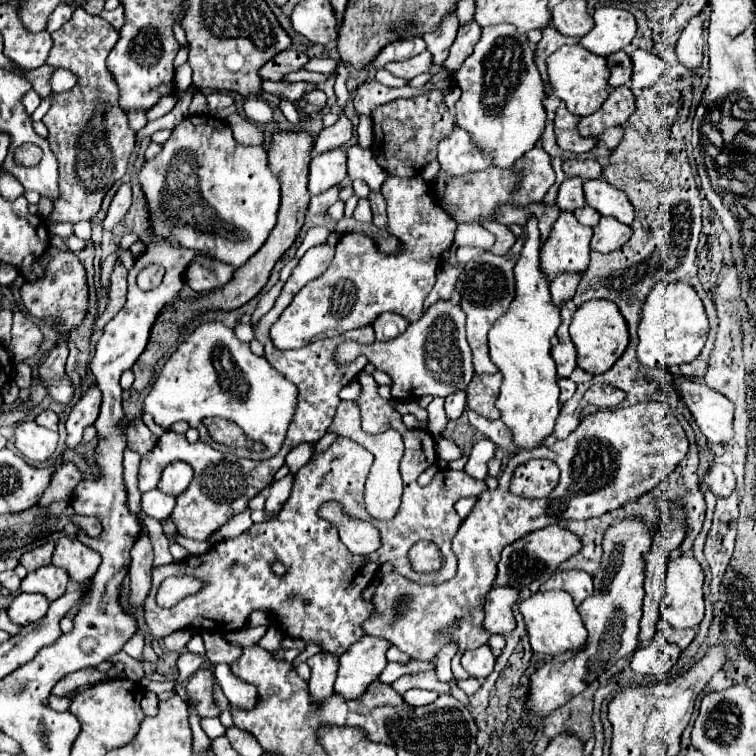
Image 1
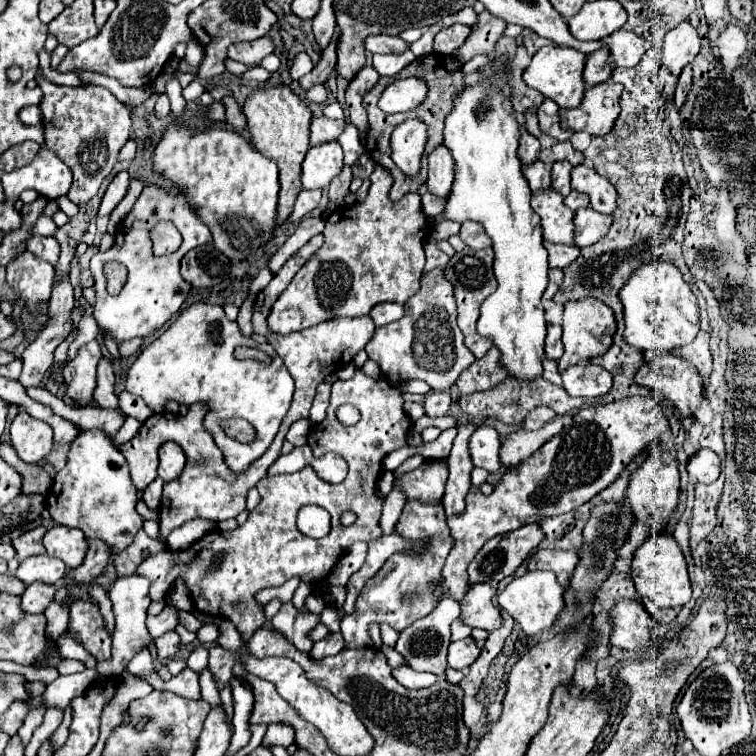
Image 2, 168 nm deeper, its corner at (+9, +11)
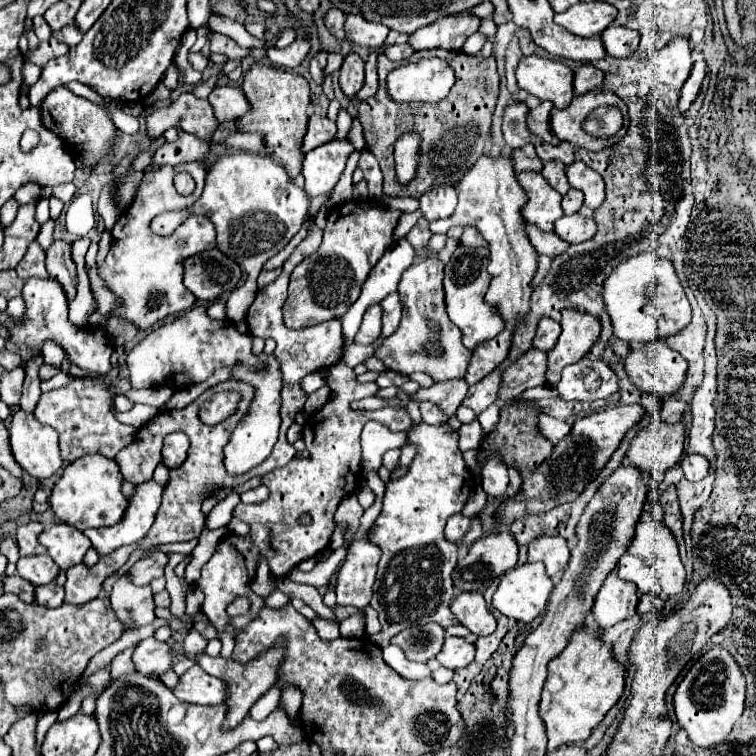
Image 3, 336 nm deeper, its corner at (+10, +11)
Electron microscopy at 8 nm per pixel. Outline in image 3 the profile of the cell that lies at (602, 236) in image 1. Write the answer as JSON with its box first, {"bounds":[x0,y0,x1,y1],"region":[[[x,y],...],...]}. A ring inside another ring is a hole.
{"bounds":[554,213,596,243],"region":[[[576,213],[576,215],[564,215],[556,221],[554,225],[558,237],[562,241],[568,241],[568,243],[582,243],[582,241],[588,241],[596,235],[596,221],[592,217],[586,217],[582,213]]]}

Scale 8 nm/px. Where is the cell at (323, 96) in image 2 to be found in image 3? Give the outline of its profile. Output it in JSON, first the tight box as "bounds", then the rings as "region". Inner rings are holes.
{"bounds":[324,50,344,77],"region":[[[340,50],[331,52],[329,55],[327,59],[328,64],[324,70],[325,77],[330,76],[334,71],[339,69],[344,59]]]}

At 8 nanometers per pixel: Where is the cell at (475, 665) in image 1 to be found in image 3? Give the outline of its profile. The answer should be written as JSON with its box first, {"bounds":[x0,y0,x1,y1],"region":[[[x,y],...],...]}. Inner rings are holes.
{"bounds":[436,637,476,669],"region":[[[446,637],[442,651],[436,655],[438,663],[448,669],[466,667],[474,659],[476,647],[462,637]]]}

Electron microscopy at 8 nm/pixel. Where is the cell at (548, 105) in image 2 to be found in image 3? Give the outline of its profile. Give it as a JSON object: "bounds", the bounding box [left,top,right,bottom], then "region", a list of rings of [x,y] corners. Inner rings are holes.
{"bounds":[528,101,560,145],"region":[[[542,101],[542,105],[538,105],[536,109],[532,109],[528,113],[528,129],[538,135],[542,141],[550,143],[550,145],[558,145],[560,139],[550,131],[550,111],[552,111],[552,101]]]}

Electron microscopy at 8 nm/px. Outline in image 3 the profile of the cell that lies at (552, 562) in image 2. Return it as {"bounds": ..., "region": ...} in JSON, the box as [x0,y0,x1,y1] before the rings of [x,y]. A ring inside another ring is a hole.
{"bounds":[528,537,570,577],"region":[[[538,537],[528,547],[528,561],[542,561],[546,565],[546,573],[554,577],[568,565],[570,549],[562,537]]]}

